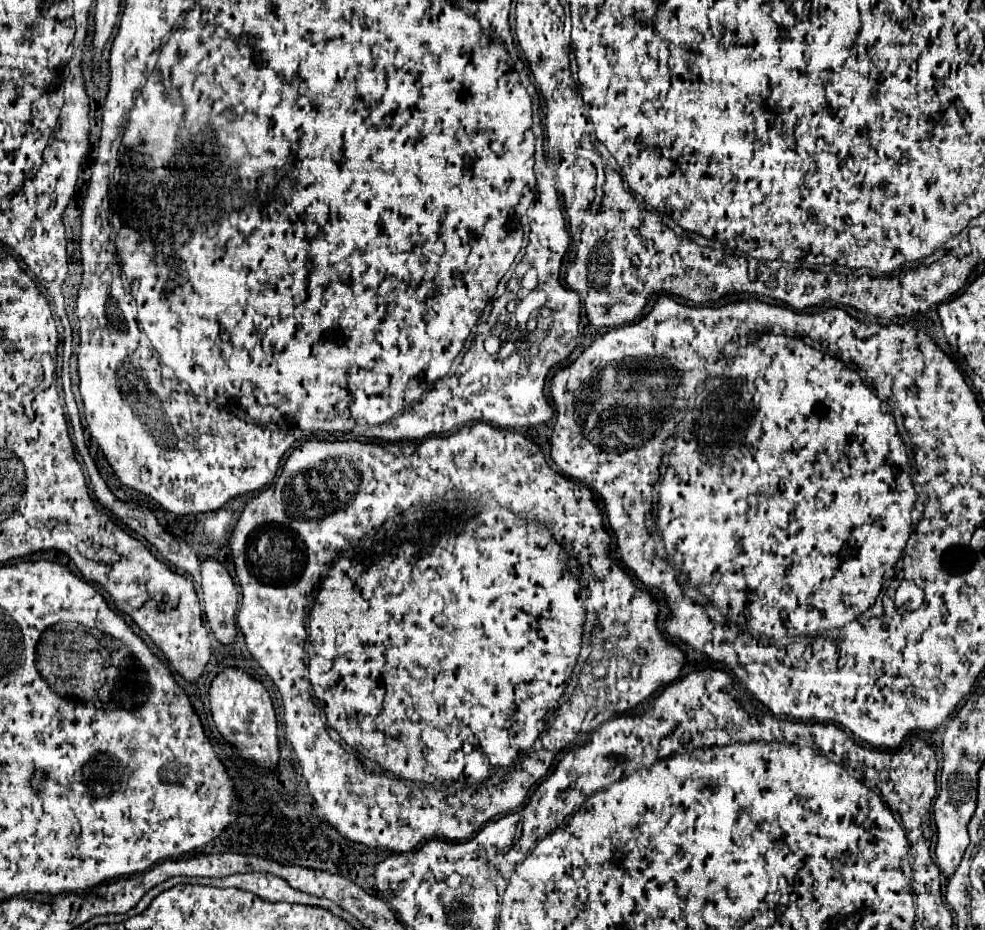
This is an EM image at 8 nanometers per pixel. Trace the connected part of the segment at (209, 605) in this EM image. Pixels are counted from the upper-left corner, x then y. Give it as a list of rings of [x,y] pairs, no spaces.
[[[207,557],[201,561],[203,603],[213,635],[223,643],[233,643],[237,635],[237,587],[223,563]]]

